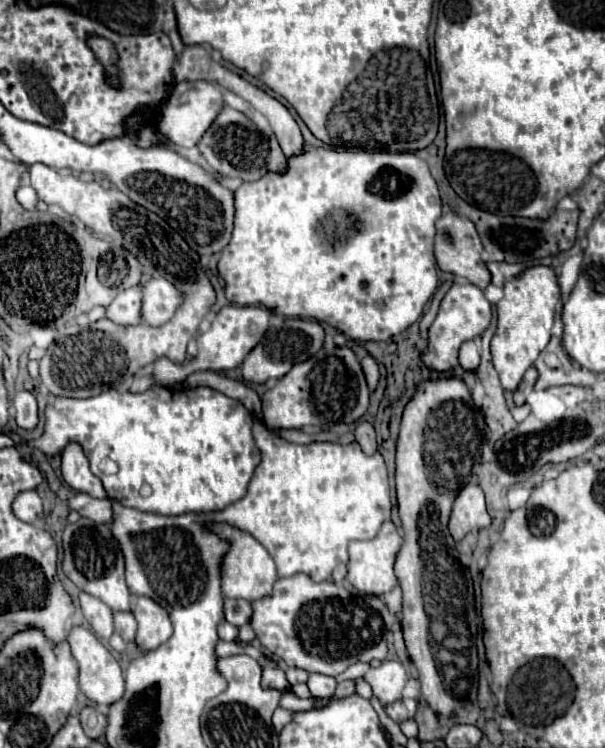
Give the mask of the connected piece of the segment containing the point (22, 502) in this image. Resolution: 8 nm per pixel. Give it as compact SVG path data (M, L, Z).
M35 490L17 494L13 502L13 512L19 520L27 524L41 524L43 522L43 500Z

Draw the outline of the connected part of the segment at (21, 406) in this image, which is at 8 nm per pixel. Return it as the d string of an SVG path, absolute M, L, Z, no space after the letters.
M17 392L13 398L13 408L15 408L15 420L19 428L33 430L39 422L39 408L37 400L31 392Z

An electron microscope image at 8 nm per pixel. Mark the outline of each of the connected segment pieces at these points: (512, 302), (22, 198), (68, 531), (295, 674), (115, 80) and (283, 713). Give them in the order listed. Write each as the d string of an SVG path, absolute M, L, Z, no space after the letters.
M549 266L525 268L517 278L505 286L505 296L497 304L497 332L491 342L491 354L495 370L499 372L503 390L515 390L525 370L533 366L539 352L551 338L551 326L555 318L555 306L561 300L557 276Z
M23 186L23 188L19 188L19 192L17 192L17 200L19 200L19 204L21 204L25 210L37 210L39 196L37 196L37 192L35 192L31 186Z
M81 518L75 524L67 524L63 530L63 548L65 548L63 570L79 590L93 594L113 612L131 612L133 594L125 582L125 558L109 526L97 524L89 518Z
M287 668L285 676L287 676L289 684L295 686L295 684L301 684L301 682L307 682L307 676L309 676L309 674L307 674L305 670L301 670L301 668Z
M89 34L87 36L87 46L93 50L95 58L101 62L103 66L103 72L105 72L105 78L107 78L107 84L119 88L121 86L121 78L119 78L119 52L115 48L115 44L103 36L97 36L97 34Z
M277 708L275 714L273 714L273 724L275 724L275 730L279 732L285 724L289 724L293 718L293 712L291 710L285 710L285 708Z

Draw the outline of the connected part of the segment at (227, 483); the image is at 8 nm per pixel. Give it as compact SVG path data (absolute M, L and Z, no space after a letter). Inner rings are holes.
M153 386L149 388L147 392L141 392L141 394L131 394L131 392L117 392L115 388L107 390L107 392L101 392L99 396L93 396L93 398L87 398L87 400L75 400L75 398L55 398L51 404L47 404L45 408L45 434L35 440L35 448L41 448L47 456L55 456L59 454L67 442L79 442L91 462L91 472L103 482L103 488L107 492L107 496L127 508L135 508L135 510L141 510L141 512L153 512L153 514L189 514L189 512L215 512L215 510L223 510L225 506L241 500L247 492L247 486L249 486L249 480L257 468L257 464L261 462L261 452L259 448L255 446L255 440L253 440L253 416L251 412L237 400L213 390L213 388L175 388L175 390L169 390L169 388L163 388L163 386ZM103 460L113 460L117 464L117 472L115 474L105 474L101 470L101 462ZM143 484L151 486L151 494L149 496L141 496L141 488Z

